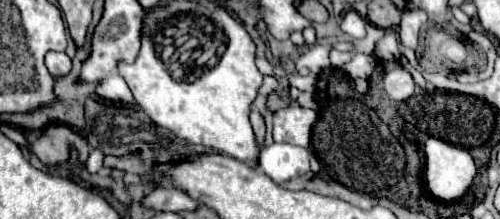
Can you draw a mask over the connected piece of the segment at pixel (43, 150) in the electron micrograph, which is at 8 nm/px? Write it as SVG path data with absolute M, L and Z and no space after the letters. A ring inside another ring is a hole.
M51 124L45 130L41 130L37 140L31 144L31 150L45 166L53 166L69 158L69 146L75 146L79 150L81 162L87 160L89 156L87 140L67 124Z

